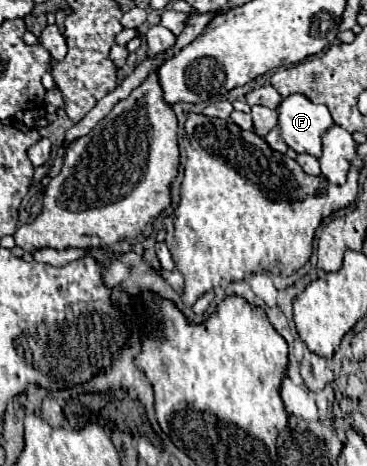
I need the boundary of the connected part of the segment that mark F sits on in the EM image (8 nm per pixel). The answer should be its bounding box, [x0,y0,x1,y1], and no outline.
[277,95,335,157]

